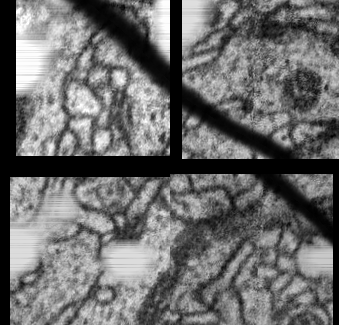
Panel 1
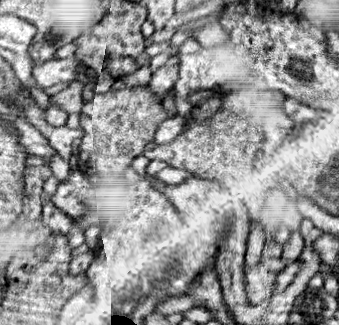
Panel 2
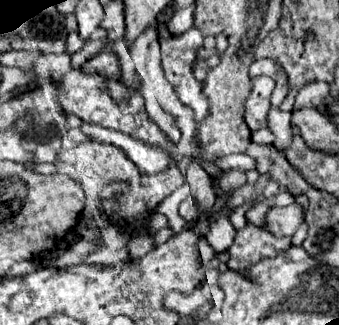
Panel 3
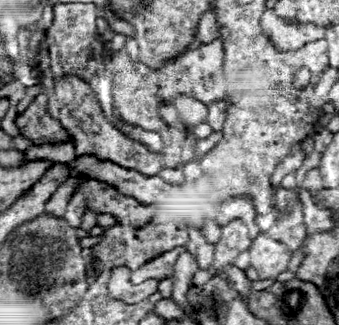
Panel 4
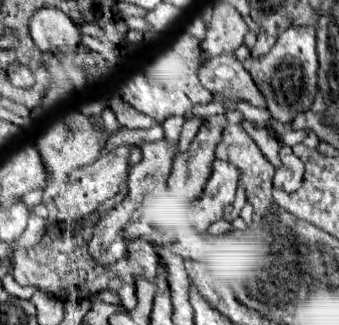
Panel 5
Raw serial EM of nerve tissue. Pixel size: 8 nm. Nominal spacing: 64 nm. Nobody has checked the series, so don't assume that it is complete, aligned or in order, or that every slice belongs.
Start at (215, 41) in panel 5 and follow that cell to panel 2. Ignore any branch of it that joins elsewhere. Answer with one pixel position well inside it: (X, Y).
(47, 75)

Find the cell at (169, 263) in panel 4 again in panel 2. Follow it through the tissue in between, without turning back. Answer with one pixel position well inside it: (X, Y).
(76, 198)

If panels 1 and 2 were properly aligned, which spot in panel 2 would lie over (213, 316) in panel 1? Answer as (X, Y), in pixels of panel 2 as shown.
(226, 311)

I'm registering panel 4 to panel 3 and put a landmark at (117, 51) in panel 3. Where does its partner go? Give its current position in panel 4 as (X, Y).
(29, 136)

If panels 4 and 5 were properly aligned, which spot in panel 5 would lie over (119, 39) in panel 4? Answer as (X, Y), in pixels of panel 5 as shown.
(39, 213)

